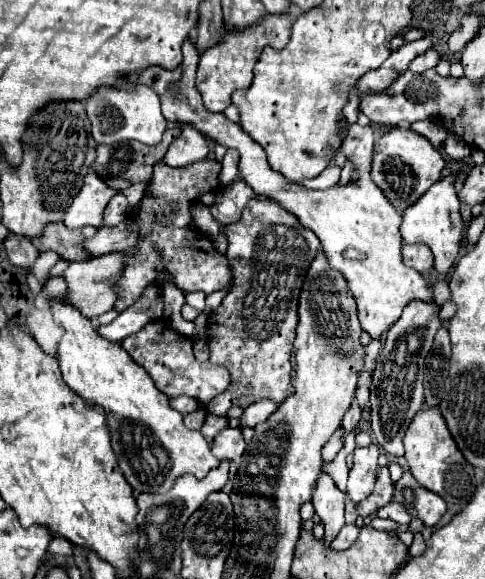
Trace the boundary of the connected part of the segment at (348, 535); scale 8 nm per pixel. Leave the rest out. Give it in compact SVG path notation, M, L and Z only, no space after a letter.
M352 522L352 524L346 524L346 526L342 526L342 530L340 530L340 534L334 538L334 542L332 542L332 548L334 550L346 550L356 538L358 538L358 526L356 526L356 522Z

